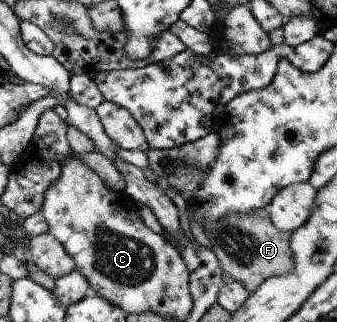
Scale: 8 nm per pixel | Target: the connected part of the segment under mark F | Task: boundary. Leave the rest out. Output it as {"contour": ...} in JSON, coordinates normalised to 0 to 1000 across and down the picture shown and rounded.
{"contour":[[[789,646],[748,658],[688,658],[605,705],[623,767],[653,804],[688,870],[709,873],[739,910],[754,910],[804,860],[861,851],[875,829],[866,724],[840,720],[810,696]]]}

